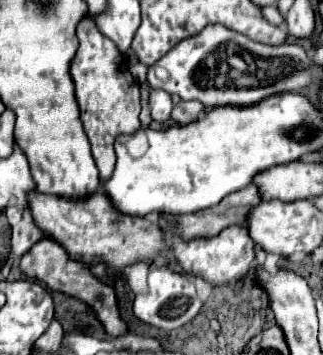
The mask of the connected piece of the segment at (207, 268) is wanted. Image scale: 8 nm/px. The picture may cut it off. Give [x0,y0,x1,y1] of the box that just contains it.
[171,225,255,285]

